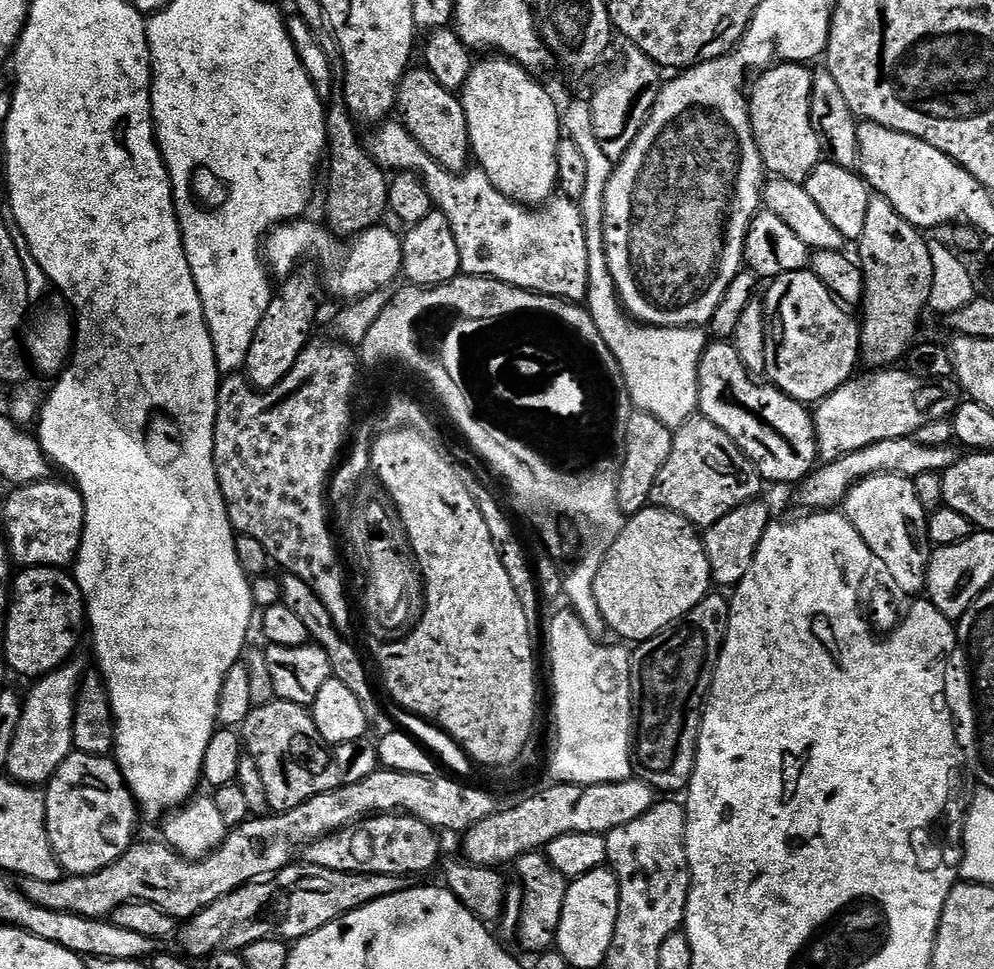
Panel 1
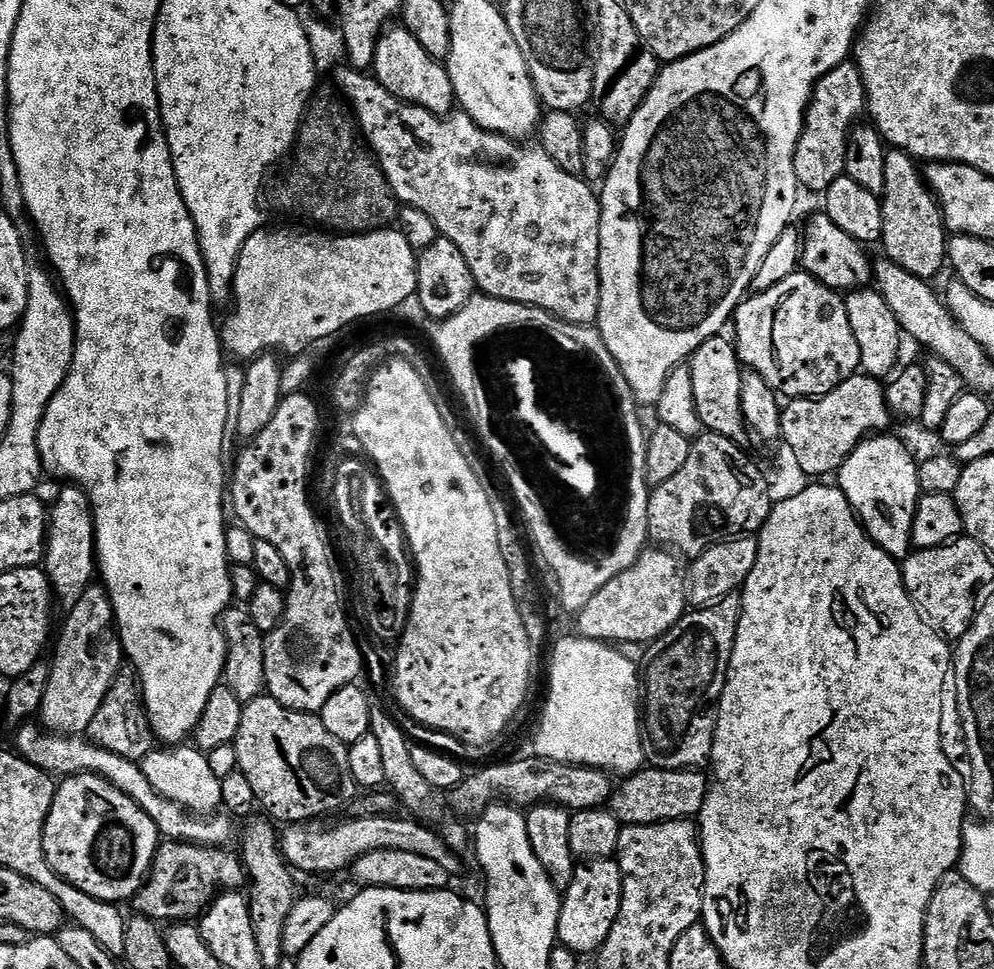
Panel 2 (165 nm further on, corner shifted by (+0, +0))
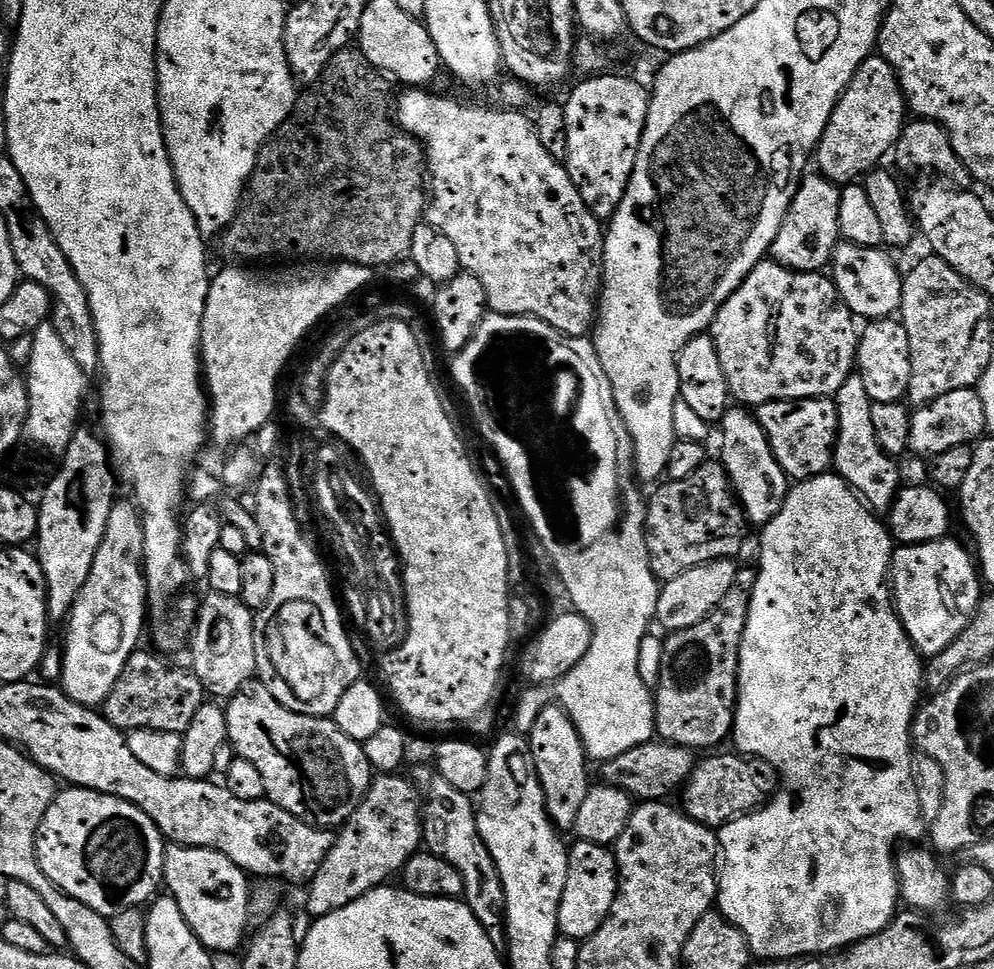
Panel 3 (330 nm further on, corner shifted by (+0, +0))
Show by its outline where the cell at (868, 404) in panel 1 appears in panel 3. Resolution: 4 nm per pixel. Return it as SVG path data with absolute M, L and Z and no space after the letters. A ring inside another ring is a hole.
M835 399L775 400L759 405L754 415L782 466L793 481L808 480L811 476L823 476L833 467L836 455L836 435L840 433L840 414Z

